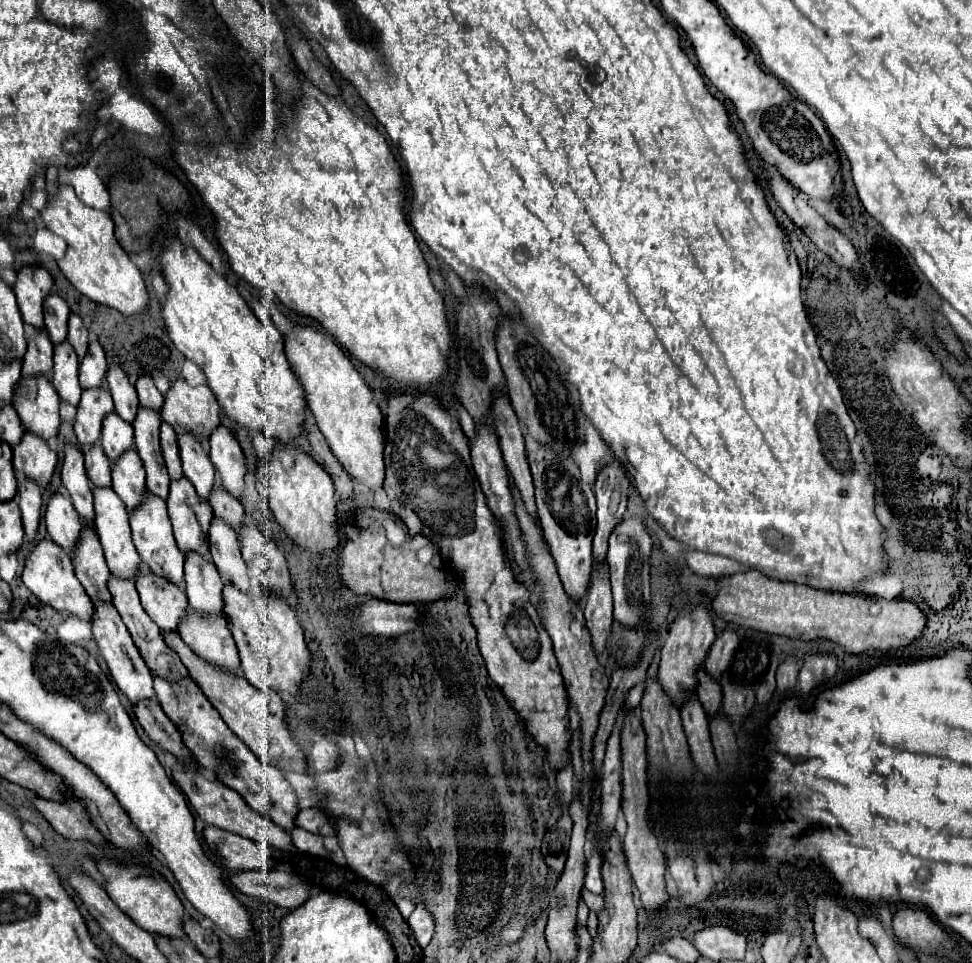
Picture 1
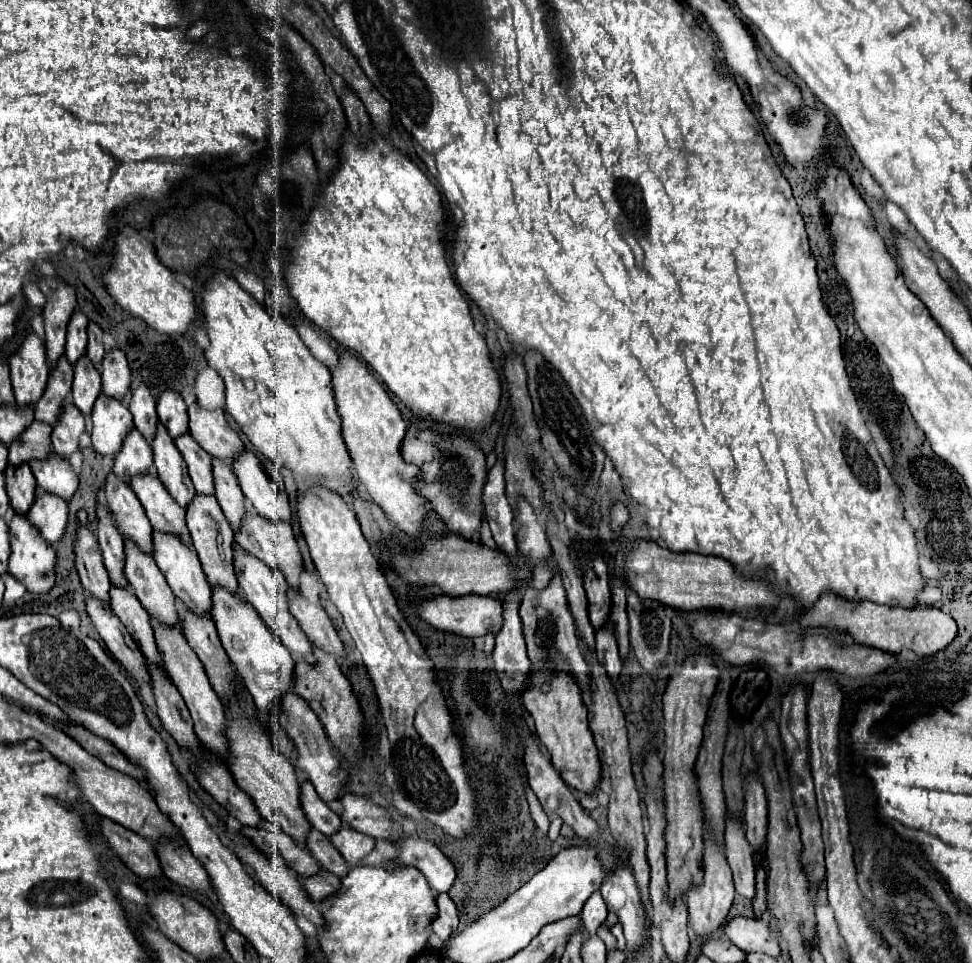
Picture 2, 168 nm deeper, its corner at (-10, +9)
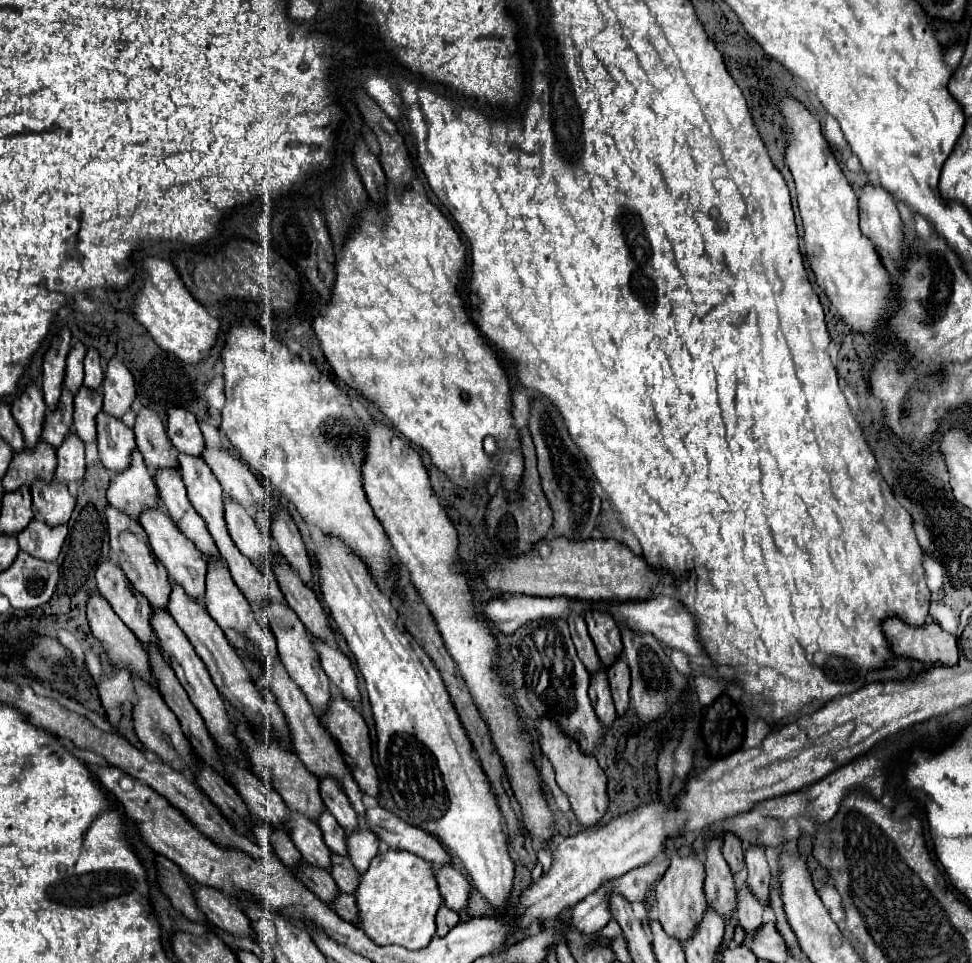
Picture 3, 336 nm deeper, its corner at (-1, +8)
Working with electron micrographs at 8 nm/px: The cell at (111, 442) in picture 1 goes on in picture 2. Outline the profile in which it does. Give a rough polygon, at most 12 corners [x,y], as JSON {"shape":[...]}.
{"shape":[[130,429],[114,459],[122,481],[152,467],[152,449]]}

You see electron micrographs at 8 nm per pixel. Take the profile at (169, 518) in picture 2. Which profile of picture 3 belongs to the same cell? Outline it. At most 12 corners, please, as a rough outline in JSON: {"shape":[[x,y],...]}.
{"shape":[[161,510],[141,526],[153,554],[189,598],[205,596],[207,564]]}

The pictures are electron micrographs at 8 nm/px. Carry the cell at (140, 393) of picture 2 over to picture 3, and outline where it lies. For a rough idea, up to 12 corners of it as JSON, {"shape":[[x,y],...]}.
{"shape":[[153,410],[133,432],[147,468],[179,470],[167,430]]}

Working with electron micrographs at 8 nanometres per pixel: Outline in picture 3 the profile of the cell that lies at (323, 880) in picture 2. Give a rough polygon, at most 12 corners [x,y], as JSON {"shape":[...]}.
{"shape":[[339,894],[331,904],[341,918],[357,922],[357,902],[349,894]]}

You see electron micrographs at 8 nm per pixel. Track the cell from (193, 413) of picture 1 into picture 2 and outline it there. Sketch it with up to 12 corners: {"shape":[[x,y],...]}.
{"shape":[[188,407],[188,433],[226,463],[244,449],[224,409]]}

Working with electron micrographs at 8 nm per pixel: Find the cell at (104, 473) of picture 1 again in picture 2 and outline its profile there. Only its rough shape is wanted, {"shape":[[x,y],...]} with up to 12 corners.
{"shape":[[110,473],[106,503],[122,537],[152,551],[152,525],[128,483]]}

